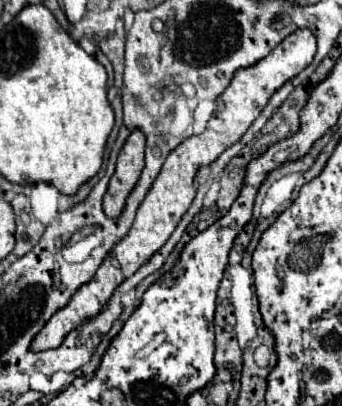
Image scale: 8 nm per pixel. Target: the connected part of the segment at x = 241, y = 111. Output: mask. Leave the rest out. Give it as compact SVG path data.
M301 28L301 30L293 32L293 34L289 34L277 48L273 48L273 52L267 58L263 58L261 62L257 62L251 68L239 70L233 76L233 82L217 98L217 102L215 102L217 104L215 116L209 120L205 132L199 134L199 136L187 138L185 142L181 142L167 156L159 176L155 178L155 182L153 182L153 186L149 190L149 194L145 196L143 204L137 210L137 216L135 216L135 222L133 222L129 234L121 242L117 242L117 246L109 252L109 256L105 258L105 262L97 270L93 282L81 286L81 290L77 290L77 294L71 298L69 306L65 306L65 310L59 310L45 324L45 328L33 340L31 350L41 352L41 350L59 348L69 332L77 330L79 326L83 326L89 320L95 320L101 314L101 310L109 304L109 300L111 300L113 292L117 290L117 286L123 280L127 280L129 276L133 276L143 264L147 264L151 260L151 256L171 238L173 230L177 228L179 220L189 210L189 206L191 206L191 202L195 198L195 192L197 192L197 186L199 186L199 182L197 182L199 168L213 164L229 146L233 146L235 142L241 140L245 130L263 112L263 108L267 106L269 98L285 82L289 82L293 76L303 72L313 62L315 50L317 50L317 40L315 40L313 32Z

